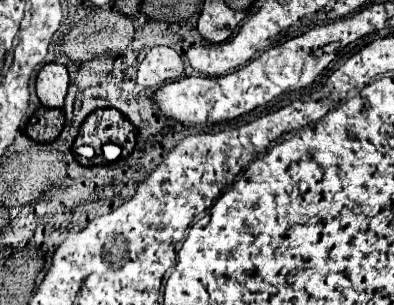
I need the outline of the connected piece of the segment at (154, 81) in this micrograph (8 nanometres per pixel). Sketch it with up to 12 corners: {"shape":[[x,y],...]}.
{"shape":[[152,48],[138,66],[136,86],[158,88],[181,78],[183,59]]}

